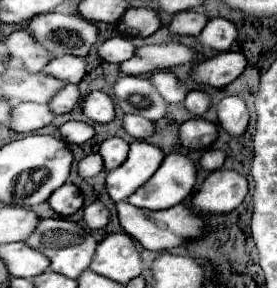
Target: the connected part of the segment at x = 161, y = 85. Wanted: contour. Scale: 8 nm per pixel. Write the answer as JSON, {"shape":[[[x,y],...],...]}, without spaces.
{"shape":[[[158,71],[158,73],[150,75],[148,79],[168,103],[182,103],[188,93],[188,89],[170,71]]]}

